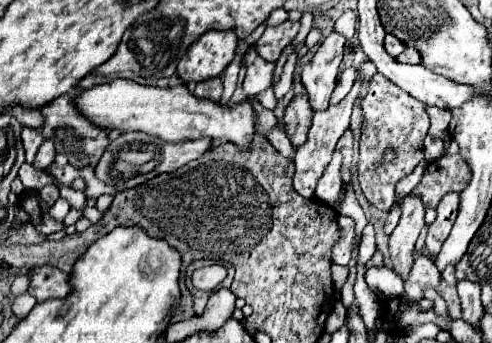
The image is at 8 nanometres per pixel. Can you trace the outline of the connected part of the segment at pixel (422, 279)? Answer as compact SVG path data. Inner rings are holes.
M418 257L408 279L404 281L404 299L418 301L418 293L426 287L436 287L440 283L440 271L436 269L434 261L428 257Z

